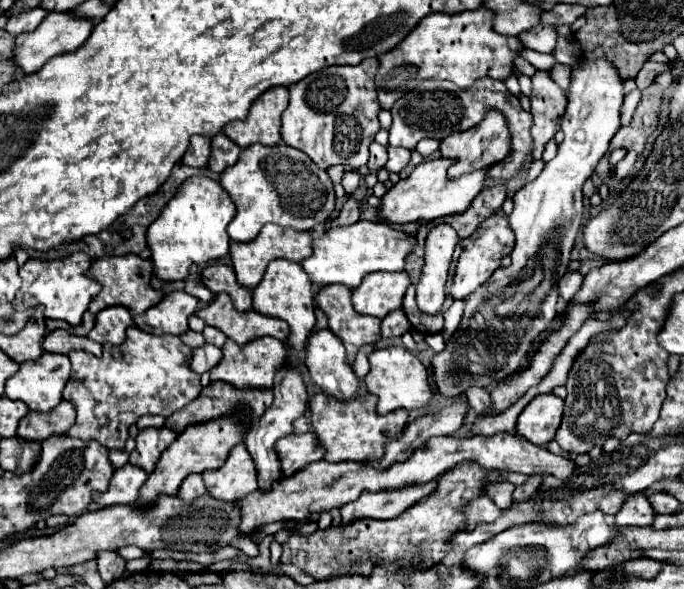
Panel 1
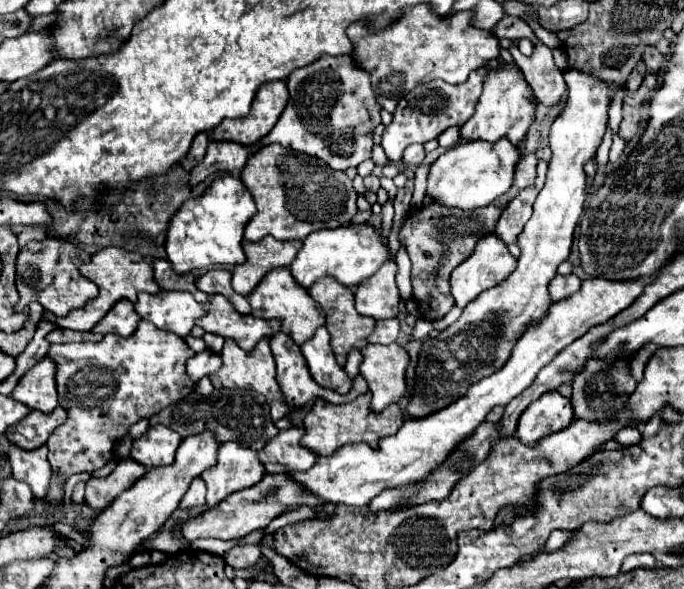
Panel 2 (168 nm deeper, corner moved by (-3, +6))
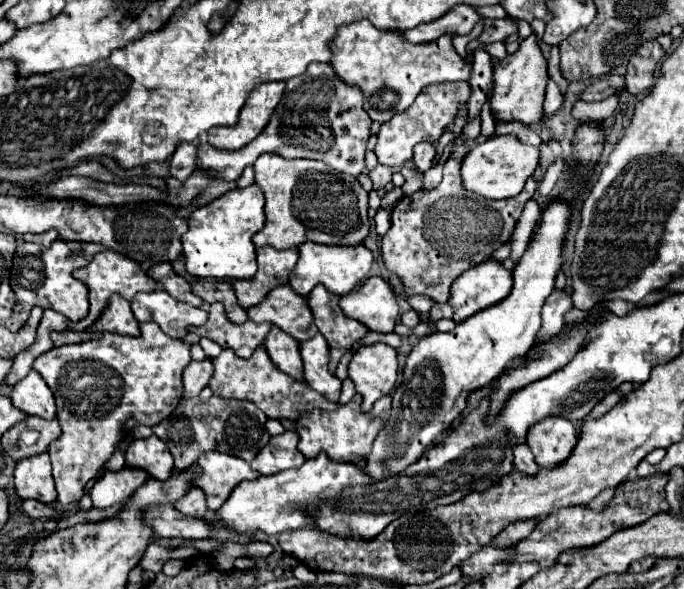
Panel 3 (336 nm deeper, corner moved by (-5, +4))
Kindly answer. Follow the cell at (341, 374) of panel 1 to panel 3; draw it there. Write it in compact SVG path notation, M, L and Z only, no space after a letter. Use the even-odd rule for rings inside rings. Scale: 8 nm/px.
M322 335L300 343L300 355L304 363L304 383L324 395L328 401L338 401L340 379L328 371L328 343Z

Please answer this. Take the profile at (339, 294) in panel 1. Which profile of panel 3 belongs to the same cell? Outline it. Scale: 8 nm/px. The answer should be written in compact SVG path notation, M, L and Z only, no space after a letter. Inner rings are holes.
M316 285L308 295L308 307L314 315L314 323L330 347L330 373L336 371L336 365L342 355L368 333L362 323L348 319L340 311L338 301L340 297L328 293L322 285Z

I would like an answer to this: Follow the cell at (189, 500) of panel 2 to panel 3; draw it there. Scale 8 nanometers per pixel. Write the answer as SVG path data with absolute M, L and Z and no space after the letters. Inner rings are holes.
M192 487L182 499L178 499L176 509L188 517L196 517L202 519L208 513L206 507L206 499L204 499L204 491L200 491L198 487Z

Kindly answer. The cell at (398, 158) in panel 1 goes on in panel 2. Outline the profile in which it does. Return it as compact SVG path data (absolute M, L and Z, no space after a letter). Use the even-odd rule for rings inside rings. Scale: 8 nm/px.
M410 145L410 147L406 147L406 151L404 151L402 163L408 165L408 167L418 167L418 165L422 163L424 155L426 155L426 153L424 153L424 147L422 147L422 145Z

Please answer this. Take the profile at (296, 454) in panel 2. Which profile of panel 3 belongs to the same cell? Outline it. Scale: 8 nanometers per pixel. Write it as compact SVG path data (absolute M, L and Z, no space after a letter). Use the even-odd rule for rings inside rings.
M286 431L282 435L276 435L260 449L256 459L252 461L252 469L258 471L260 475L272 475L282 469L290 467L300 467L306 457L300 455L298 447L298 435L296 431Z

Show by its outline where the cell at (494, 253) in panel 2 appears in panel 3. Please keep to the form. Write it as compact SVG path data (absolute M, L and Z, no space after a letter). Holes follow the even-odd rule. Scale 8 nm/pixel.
M490 259L480 263L480 267L474 267L472 271L466 271L464 275L460 275L460 279L456 279L452 283L452 293L450 293L448 303L454 309L454 321L462 323L464 319L476 315L478 311L500 303L502 299L506 299L510 295L510 291L512 291L512 271L504 269L500 263L490 261Z

